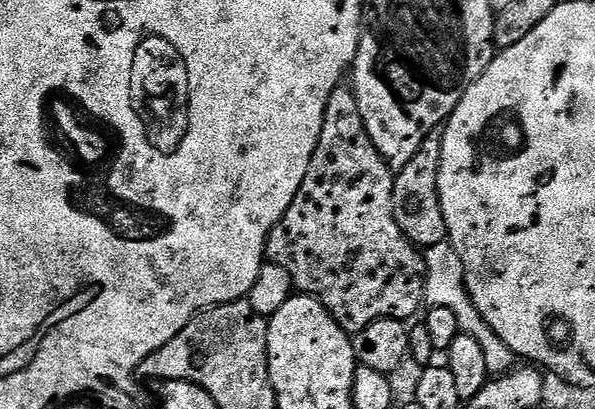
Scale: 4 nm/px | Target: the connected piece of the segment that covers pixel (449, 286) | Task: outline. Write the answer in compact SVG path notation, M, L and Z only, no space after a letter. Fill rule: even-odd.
M447 241L437 243L425 250L423 261L427 265L427 281L423 284L424 302L433 309L449 307L449 311L453 311L453 315L457 315L460 330L473 339L477 339L477 343L481 343L481 351L485 351L485 367L488 374L498 375L516 368L515 352L493 332L489 323L485 323L485 319L477 311L477 307L471 302L471 296L467 290L467 280L463 274L463 264L455 248Z

